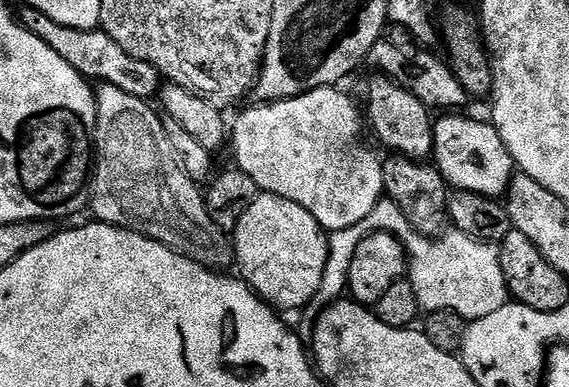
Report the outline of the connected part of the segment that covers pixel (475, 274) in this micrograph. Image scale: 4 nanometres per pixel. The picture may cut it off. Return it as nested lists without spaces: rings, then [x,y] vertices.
[[[384,198],[366,218],[357,222],[357,226],[330,233],[330,251],[335,254],[354,253],[360,247],[362,240],[359,239],[366,232],[387,232],[403,243],[403,251],[409,261],[409,283],[424,313],[455,312],[470,322],[485,318],[485,314],[493,314],[493,310],[501,310],[501,306],[509,303],[505,274],[501,270],[499,250],[495,244],[485,244],[454,230],[438,238],[423,236],[412,230],[411,223],[392,200]]]

